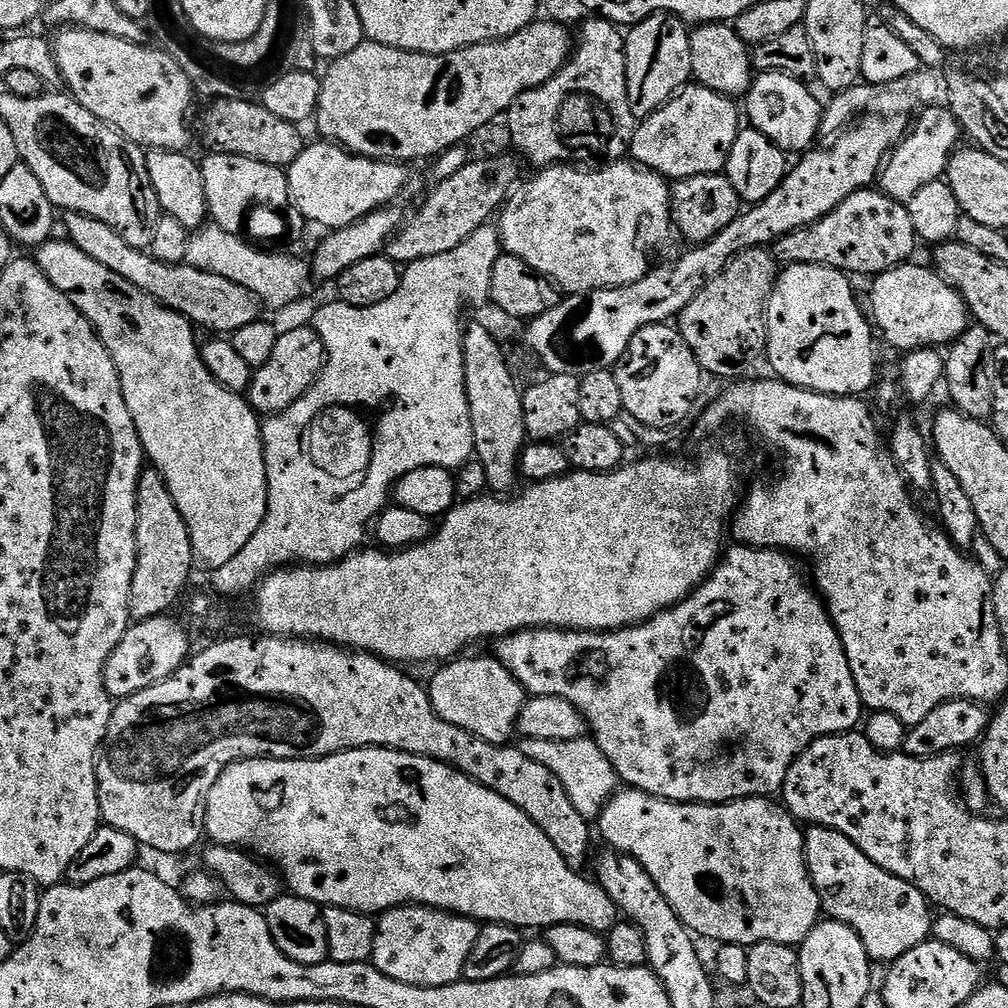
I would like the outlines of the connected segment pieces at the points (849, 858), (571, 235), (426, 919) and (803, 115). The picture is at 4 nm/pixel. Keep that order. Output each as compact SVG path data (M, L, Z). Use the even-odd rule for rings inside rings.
M809 827L804 832L804 861L808 864L823 915L853 928L858 938L862 938L869 960L897 960L932 936L934 908L922 890L870 862L846 834L829 828Z
M568 162L541 167L537 171L540 173L533 180L526 181L527 179L525 179L509 195L498 216L498 221L500 220L498 231L503 251L514 258L522 258L522 262L526 262L526 266L533 268L539 276L547 276L564 294L589 292L590 290L602 290L603 288L621 288L622 286L630 286L634 282L638 282L650 270L650 265L653 263L653 261L651 262L652 252L658 251L667 242L668 235L672 231L674 232L672 194L669 181L665 177L660 176L657 172L650 172L647 168L637 167L632 162L608 162L603 166L597 167L600 168L597 172L587 172L584 168L587 167L573 166Z
M418 904L392 908L376 920L374 954L370 962L382 970L386 978L394 978L394 982L406 982L410 986L446 986L463 977L466 958L470 958L470 950L474 950L480 930L481 925L469 916L458 916L440 908L425 908Z
M777 72L759 73L752 81L752 88L749 90L746 103L748 103L748 112L746 108L746 120L751 127L757 128L762 134L766 134L766 138L770 138L770 142L774 142L774 146L778 146L785 154L803 154L817 143L816 136L821 135L820 123L824 120L824 108L822 100L811 92L809 85L802 80L795 80L786 74L778 74Z

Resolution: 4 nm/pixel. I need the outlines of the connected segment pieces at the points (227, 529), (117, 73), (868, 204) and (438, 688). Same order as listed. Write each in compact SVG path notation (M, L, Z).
M53 238L48 243L41 244L39 248L35 249L34 259L42 270L42 274L46 274L46 278L50 278L50 282L54 282L54 286L58 286L58 290L62 290L62 294L66 294L70 298L70 302L74 302L74 306L78 306L78 310L92 324L92 329L99 334L106 350L110 350L110 354L114 358L114 366L118 370L118 378L122 382L122 398L126 398L126 406L134 418L134 426L138 430L140 445L144 447L147 463L155 468L158 474L162 474L162 478L166 482L166 490L170 490L170 498L174 498L174 506L178 506L178 514L182 514L182 518L190 530L193 569L197 573L205 572L205 574L222 570L222 566L226 566L226 562L231 562L238 555L238 550L242 550L242 546L246 546L246 542L250 542L250 538L254 538L258 526L262 526L262 522L266 518L268 479L264 461L264 433L261 417L241 393L226 390L226 386L219 384L214 378L214 374L210 374L210 370L206 370L206 362L200 357L201 345L198 340L196 344L197 329L182 314L164 308L157 300L150 298L150 294L138 290L138 286L130 286L130 282L126 282L126 278L114 274L114 270L106 270L106 266L102 266L102 262L94 262L94 258L90 258L90 254L82 254L82 250L78 250L78 246L69 244L67 239Z
M65 28L59 33L60 36L54 40L54 47L56 49L56 61L60 67L60 79L66 85L68 83L67 91L73 98L82 106L86 106L86 110L90 110L90 114L94 114L102 122L106 122L110 127L118 129L127 140L133 140L134 143L139 144L145 150L155 150L161 148L167 152L182 152L189 146L188 144L188 124L184 119L188 116L188 107L192 104L192 96L194 97L194 89L189 80L185 78L182 66L178 66L178 62L172 56L171 51L164 50L159 52L153 46L145 46L142 44L131 44L122 38L110 38L110 34L98 34L91 32L85 28Z
M869 186L858 190L854 194L850 194L850 198L846 198L846 202L842 202L834 210L830 210L830 214L826 214L818 222L814 222L810 226L805 228L799 228L794 230L790 234L786 234L782 239L776 241L775 244L771 245L770 251L773 258L775 258L777 265L787 266L790 264L817 264L818 266L830 266L831 268L837 268L842 273L853 274L857 272L860 276L868 276L867 278L875 278L880 275L881 272L896 268L898 265L911 261L913 259L912 251L918 247L918 241L916 239L916 231L914 230L914 222L910 222L910 214L908 213L907 204L899 204L894 198L890 198L885 192L877 190L875 187Z
M488 656L447 661L437 667L440 669L433 674L432 681L427 681L426 691L434 710L443 720L450 722L450 726L466 730L471 736L491 744L506 744L513 739L512 735L517 735L526 693L518 678L514 678L500 660Z

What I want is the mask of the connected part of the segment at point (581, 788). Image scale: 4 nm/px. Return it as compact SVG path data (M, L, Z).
M524 738L519 741L519 748L526 758L534 758L534 762L542 762L562 786L566 786L566 794L570 794L570 802L574 802L574 810L592 822L608 805L608 801L618 791L618 777L614 766L610 766L610 758L602 754L595 740L585 738L574 742L542 742L539 738Z

